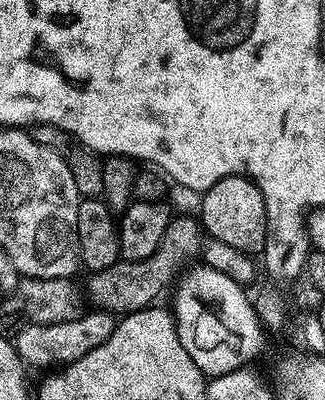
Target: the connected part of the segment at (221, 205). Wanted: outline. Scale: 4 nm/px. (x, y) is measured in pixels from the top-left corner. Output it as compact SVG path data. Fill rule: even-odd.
M229 175L210 186L201 199L200 223L209 238L225 241L232 245L232 249L261 252L266 244L266 198L252 179L244 175Z

